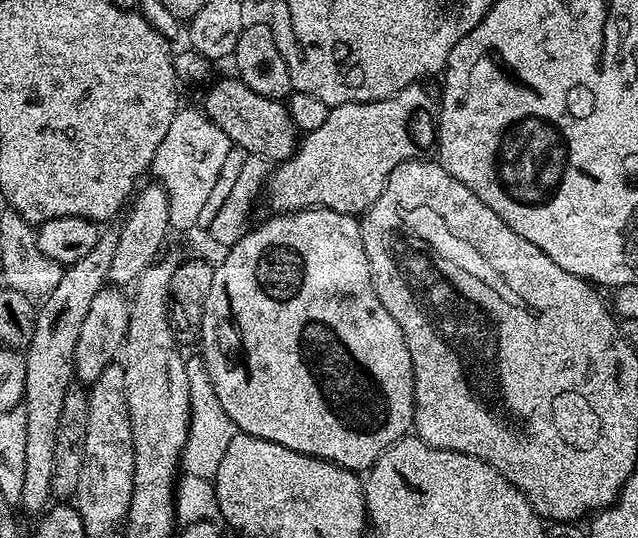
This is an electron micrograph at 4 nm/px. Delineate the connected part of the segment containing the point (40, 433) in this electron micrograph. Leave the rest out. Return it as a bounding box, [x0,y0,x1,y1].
[19,230,119,512]

